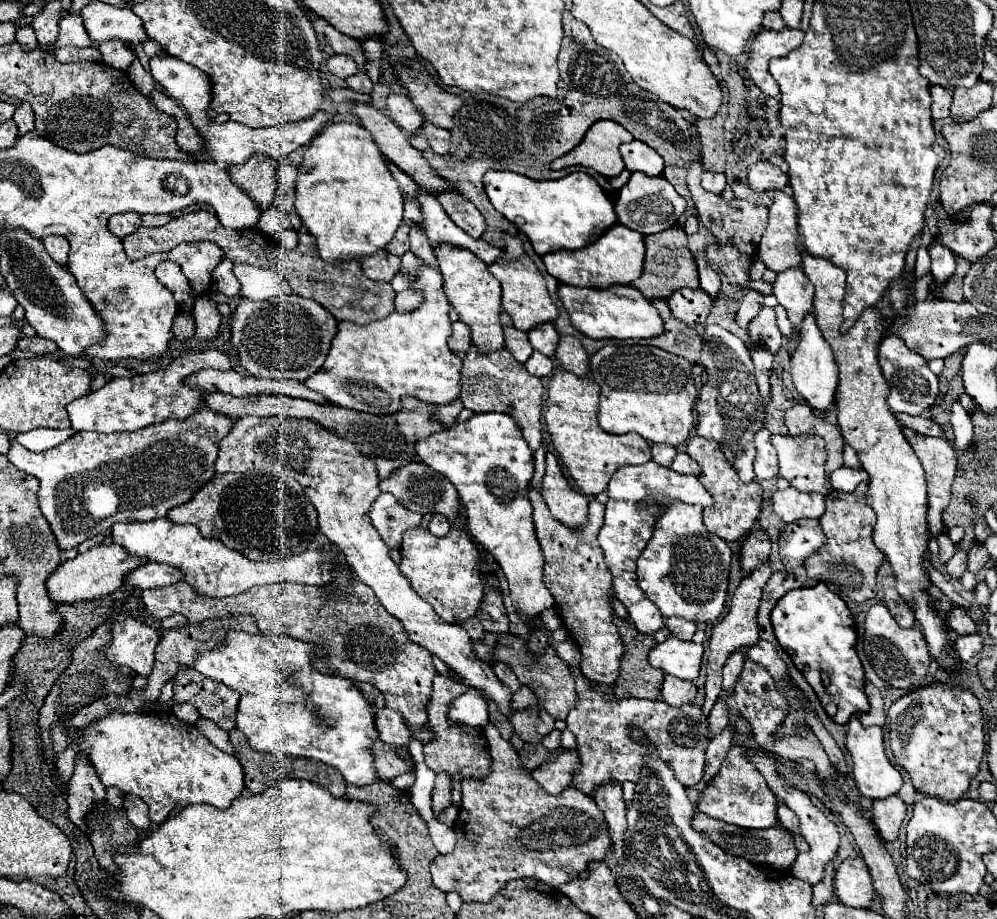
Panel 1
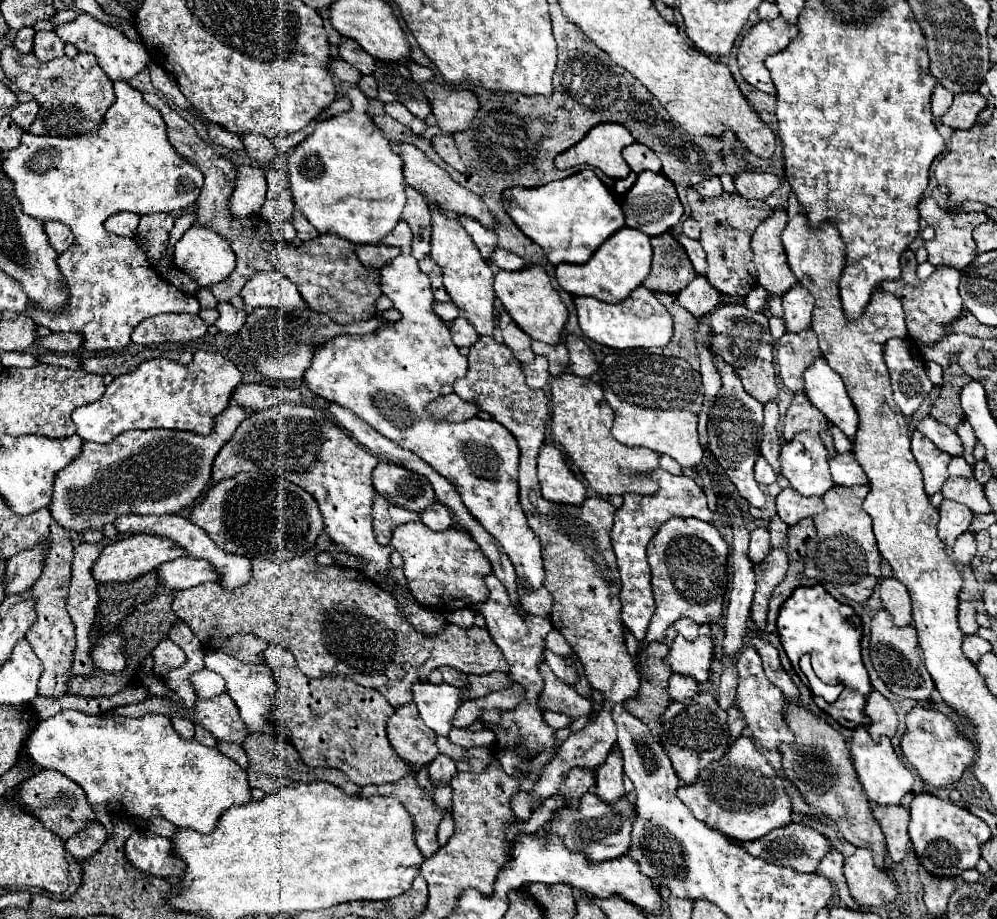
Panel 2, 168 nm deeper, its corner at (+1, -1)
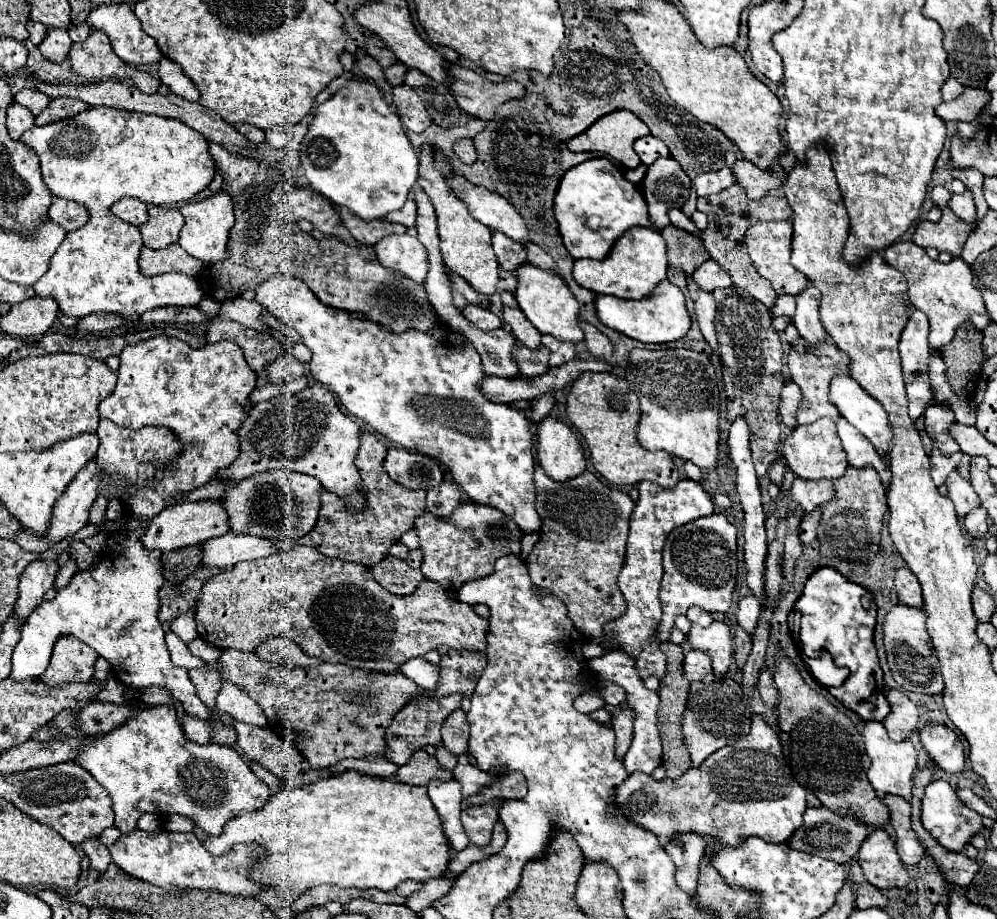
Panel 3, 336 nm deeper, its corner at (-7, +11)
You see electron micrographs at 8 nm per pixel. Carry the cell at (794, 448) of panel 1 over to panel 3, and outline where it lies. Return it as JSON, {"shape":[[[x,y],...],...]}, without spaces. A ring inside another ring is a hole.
{"shape":[[[820,418],[812,424],[806,426],[798,426],[796,430],[792,430],[780,444],[780,454],[786,460],[786,464],[790,466],[790,470],[806,480],[820,480],[820,478],[828,478],[828,480],[836,480],[840,476],[844,476],[848,462],[846,462],[846,452],[840,444],[840,438],[836,434],[836,424],[830,418]]]}

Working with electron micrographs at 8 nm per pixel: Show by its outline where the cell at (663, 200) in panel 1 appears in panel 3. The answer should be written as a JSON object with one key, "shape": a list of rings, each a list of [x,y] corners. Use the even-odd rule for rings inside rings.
{"shape":[[[656,160],[642,180],[642,194],[648,202],[650,218],[658,228],[670,224],[668,210],[682,208],[690,194],[690,178],[676,160]]]}

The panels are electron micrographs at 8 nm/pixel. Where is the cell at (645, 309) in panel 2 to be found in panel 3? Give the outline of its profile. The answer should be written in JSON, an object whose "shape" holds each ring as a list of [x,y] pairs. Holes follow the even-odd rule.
{"shape":[[[668,280],[660,282],[656,290],[642,300],[620,300],[614,296],[598,296],[596,298],[596,310],[598,318],[612,330],[618,330],[634,340],[640,340],[644,344],[648,342],[672,342],[686,336],[690,330],[690,314],[684,304],[684,294],[678,286],[670,284]]]}

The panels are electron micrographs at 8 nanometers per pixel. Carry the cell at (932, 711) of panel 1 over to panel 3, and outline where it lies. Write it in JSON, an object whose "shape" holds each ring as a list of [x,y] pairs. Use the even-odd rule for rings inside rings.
{"shape":[[[928,724],[920,730],[920,740],[942,770],[954,774],[964,768],[964,748],[954,730],[942,724]]]}

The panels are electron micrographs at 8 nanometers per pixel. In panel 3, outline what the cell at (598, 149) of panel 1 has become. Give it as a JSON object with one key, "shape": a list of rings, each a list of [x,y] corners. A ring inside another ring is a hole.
{"shape":[[[614,110],[614,112],[598,118],[598,122],[594,122],[586,132],[570,138],[568,148],[572,152],[586,152],[586,150],[588,152],[604,152],[604,154],[612,156],[616,162],[620,162],[624,168],[636,168],[640,164],[640,158],[634,152],[632,144],[636,138],[648,136],[648,134],[650,134],[648,126],[640,118],[636,118],[630,110]]]}

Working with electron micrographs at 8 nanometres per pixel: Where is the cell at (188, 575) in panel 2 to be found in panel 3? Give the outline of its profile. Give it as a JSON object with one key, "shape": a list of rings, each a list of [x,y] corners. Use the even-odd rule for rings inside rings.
{"shape":[[[232,532],[202,544],[202,564],[232,568],[242,560],[256,560],[276,554],[276,540],[258,536],[236,536]]]}

